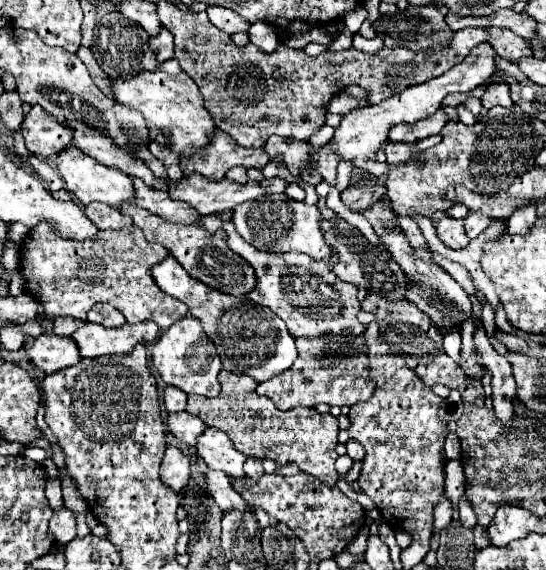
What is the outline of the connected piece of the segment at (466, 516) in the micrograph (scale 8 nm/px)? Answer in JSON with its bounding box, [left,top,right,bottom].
[460,496,476,528]

